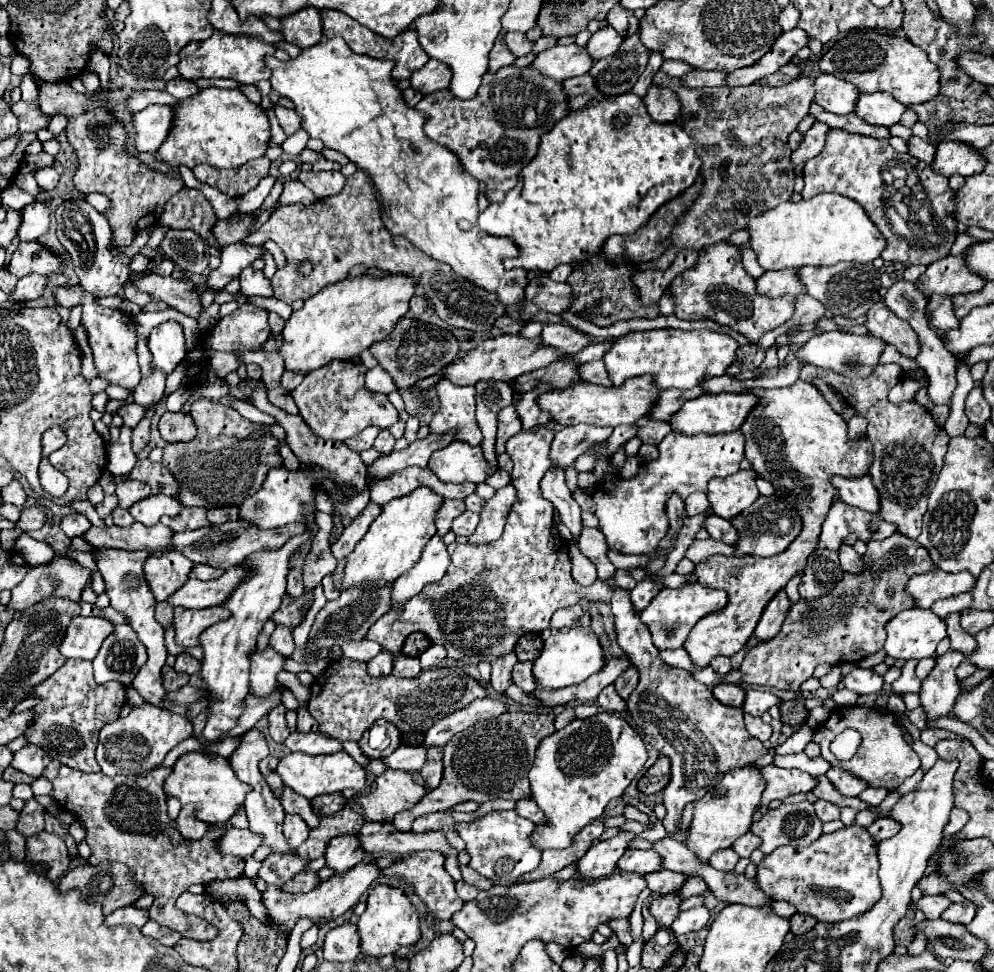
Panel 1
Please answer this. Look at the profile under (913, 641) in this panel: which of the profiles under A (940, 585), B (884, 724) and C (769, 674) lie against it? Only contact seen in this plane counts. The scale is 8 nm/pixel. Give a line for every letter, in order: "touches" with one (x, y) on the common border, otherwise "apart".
A: touches (921, 608)
B: apart
C: touches (887, 622)

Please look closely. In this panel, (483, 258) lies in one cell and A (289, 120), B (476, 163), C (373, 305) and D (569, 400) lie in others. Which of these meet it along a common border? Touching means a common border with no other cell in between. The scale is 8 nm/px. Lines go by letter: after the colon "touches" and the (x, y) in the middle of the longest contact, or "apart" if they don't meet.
A: touches (299, 116)
B: touches (443, 146)
C: apart
D: apart

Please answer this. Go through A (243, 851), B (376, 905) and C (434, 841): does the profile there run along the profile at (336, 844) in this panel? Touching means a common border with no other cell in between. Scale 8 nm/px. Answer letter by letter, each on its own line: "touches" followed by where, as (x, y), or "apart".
A: apart
B: apart
C: touches (359, 844)

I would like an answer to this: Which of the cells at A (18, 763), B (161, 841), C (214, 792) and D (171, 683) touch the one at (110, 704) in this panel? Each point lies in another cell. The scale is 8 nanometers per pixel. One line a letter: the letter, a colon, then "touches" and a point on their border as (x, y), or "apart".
A: touches (41, 748)
B: touches (74, 768)
C: apart
D: apart

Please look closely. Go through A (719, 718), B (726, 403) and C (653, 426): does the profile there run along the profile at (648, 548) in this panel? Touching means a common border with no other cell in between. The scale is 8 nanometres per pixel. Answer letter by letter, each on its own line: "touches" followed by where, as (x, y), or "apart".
A: touches (604, 537)
B: touches (703, 433)
C: touches (663, 437)

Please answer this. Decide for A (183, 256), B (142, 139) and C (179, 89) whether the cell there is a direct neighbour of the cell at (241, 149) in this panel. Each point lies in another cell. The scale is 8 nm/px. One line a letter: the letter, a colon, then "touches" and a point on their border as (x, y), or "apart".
A: apart
B: touches (168, 130)
C: touches (188, 96)

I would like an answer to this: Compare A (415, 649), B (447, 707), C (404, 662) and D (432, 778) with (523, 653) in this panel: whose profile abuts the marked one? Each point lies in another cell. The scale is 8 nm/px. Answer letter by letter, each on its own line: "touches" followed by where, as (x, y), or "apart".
A: apart
B: apart
C: apart
D: apart

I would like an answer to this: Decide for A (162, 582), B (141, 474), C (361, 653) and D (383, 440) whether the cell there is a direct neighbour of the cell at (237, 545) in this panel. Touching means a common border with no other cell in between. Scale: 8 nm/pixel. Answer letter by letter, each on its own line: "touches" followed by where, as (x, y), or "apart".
A: touches (183, 556)
B: apart
C: apart
D: apart

